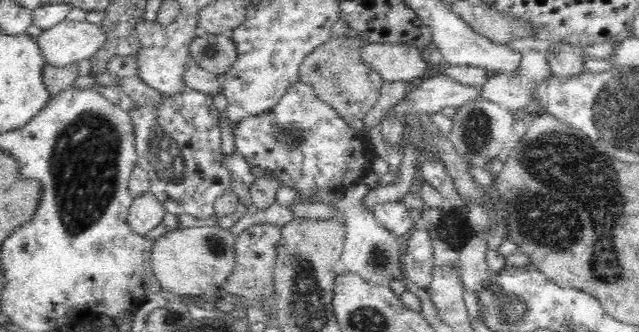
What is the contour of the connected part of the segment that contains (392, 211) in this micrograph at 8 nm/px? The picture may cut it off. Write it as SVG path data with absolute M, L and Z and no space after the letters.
M389 201L389 203L377 205L373 215L402 241L406 240L413 231L415 216L403 201Z

